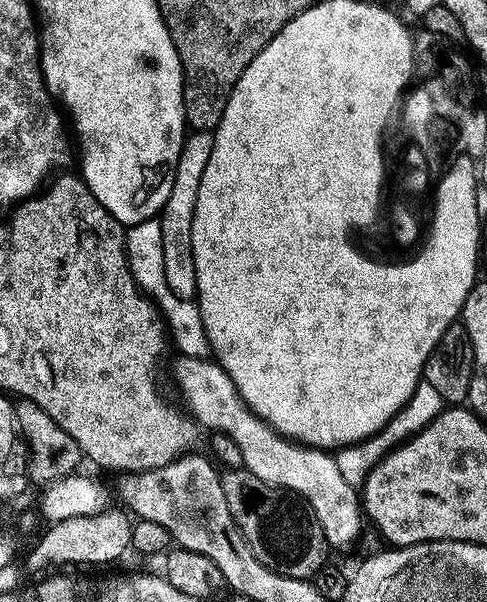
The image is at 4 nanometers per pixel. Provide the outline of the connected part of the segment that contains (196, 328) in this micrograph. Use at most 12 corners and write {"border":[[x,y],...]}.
{"border":[[162,220],[127,229],[139,290],[155,302],[184,357],[208,360],[195,301],[177,299],[165,275]]}

